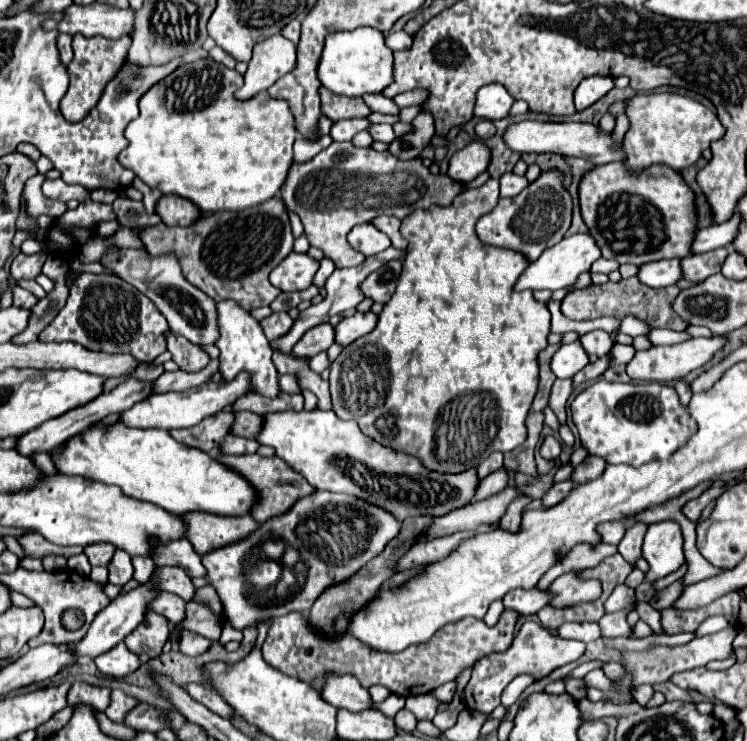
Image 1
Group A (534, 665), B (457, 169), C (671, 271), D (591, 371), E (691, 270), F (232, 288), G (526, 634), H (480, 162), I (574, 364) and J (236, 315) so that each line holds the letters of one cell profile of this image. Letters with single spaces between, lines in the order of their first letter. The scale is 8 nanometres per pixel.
A G
B H
C
D
E
F
I
J

